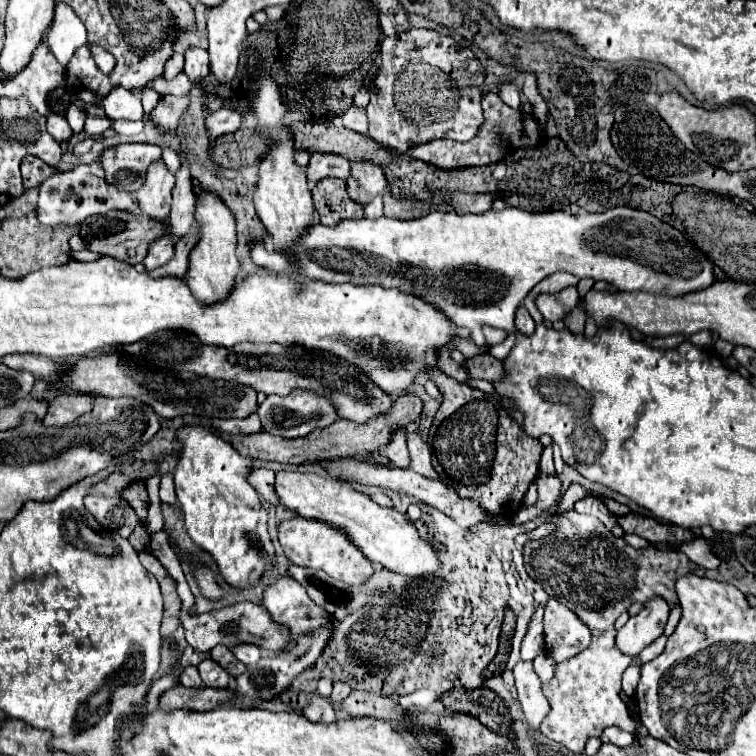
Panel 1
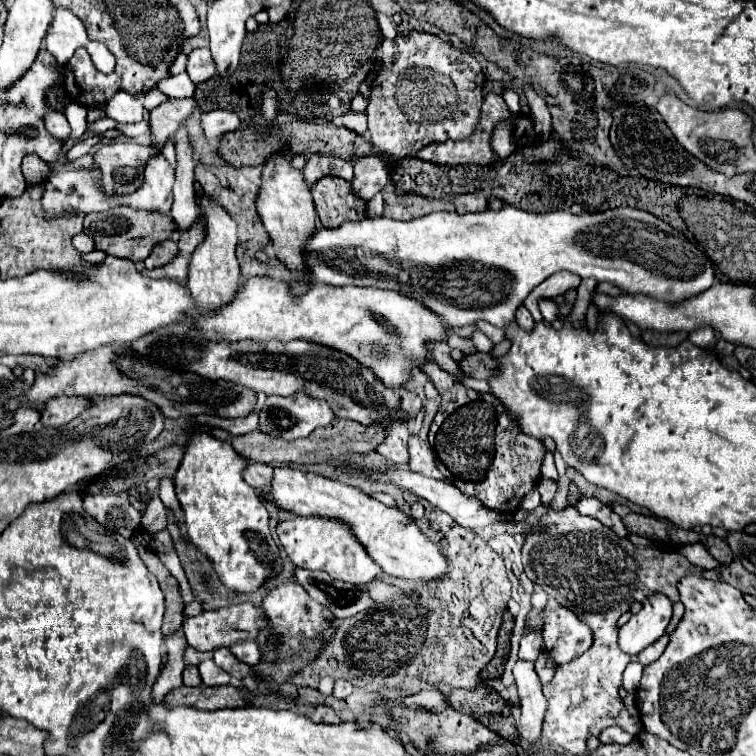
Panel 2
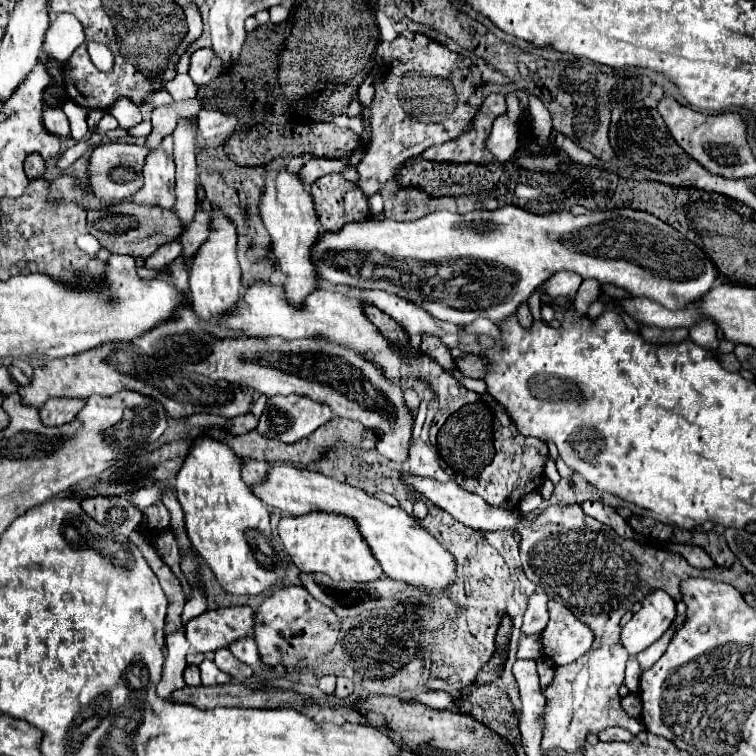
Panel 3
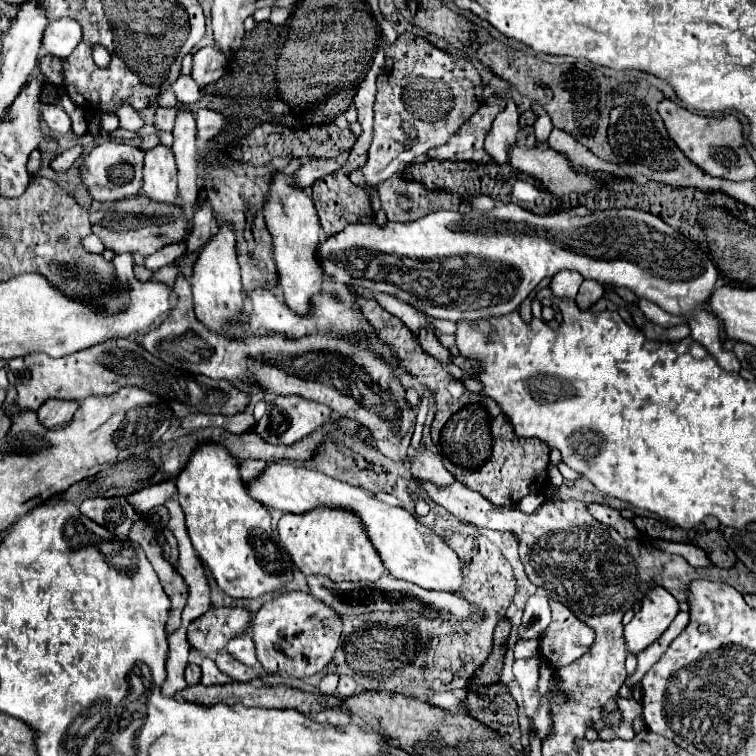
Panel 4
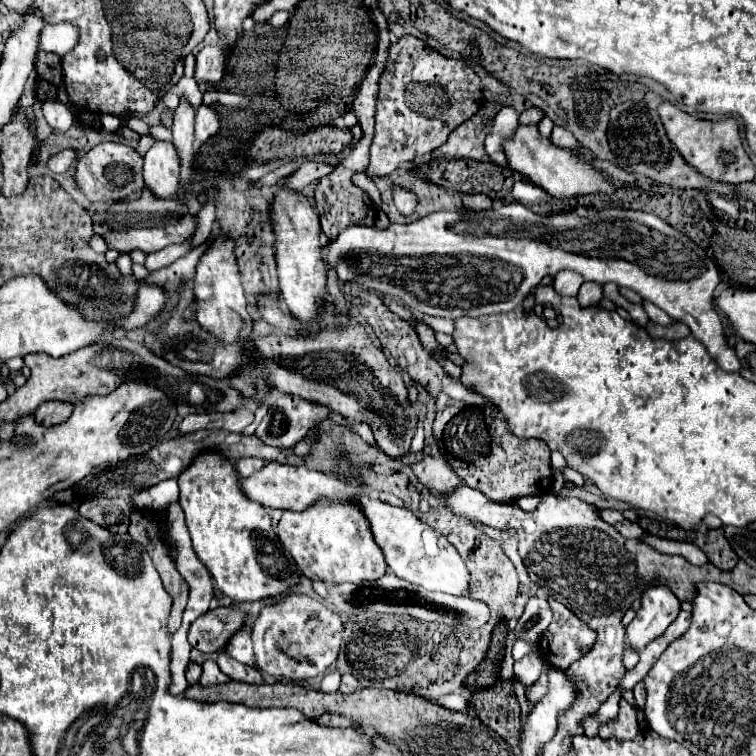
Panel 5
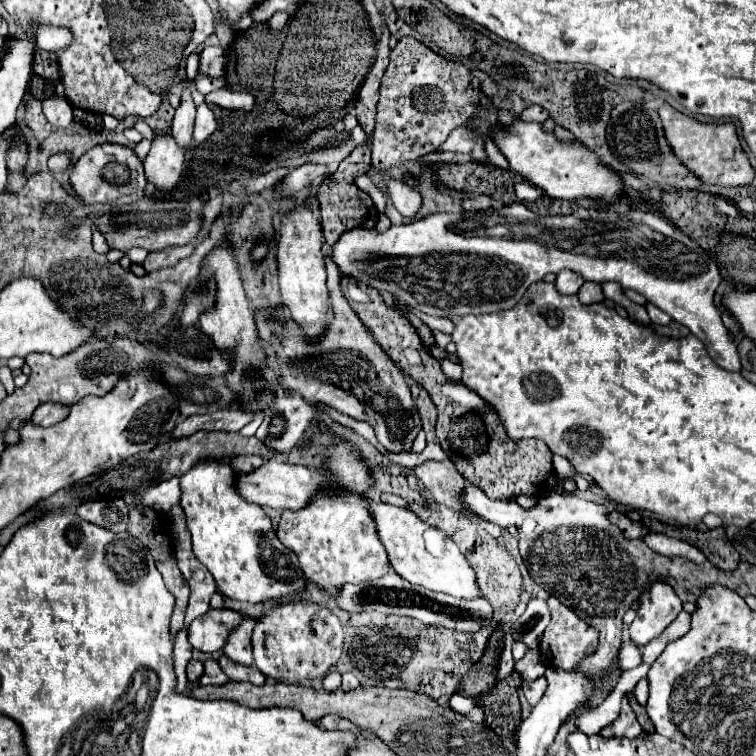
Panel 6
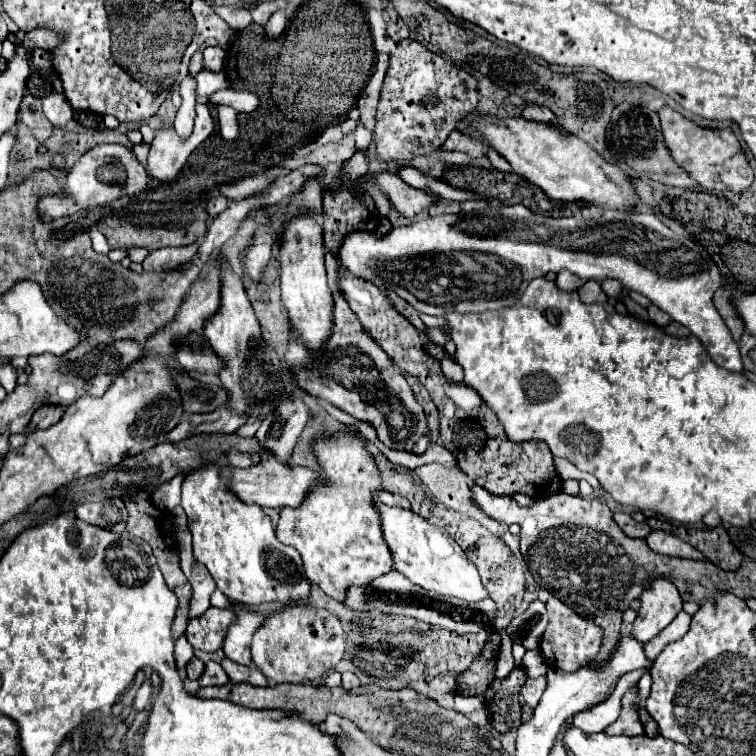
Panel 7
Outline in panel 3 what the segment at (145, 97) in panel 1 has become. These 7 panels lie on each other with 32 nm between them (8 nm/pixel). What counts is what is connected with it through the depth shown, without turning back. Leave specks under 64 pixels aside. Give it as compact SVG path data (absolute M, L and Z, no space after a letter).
M158 90L158 92L154 92L154 94L144 98L144 104L152 106L152 108L162 106L162 104L170 104L170 102L172 102L172 96L168 92L164 92L164 90Z

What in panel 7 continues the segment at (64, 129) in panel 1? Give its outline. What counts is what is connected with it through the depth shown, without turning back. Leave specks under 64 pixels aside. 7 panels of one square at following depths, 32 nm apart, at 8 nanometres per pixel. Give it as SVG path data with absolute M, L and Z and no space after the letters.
M50 94L42 100L44 104L44 114L46 118L56 126L56 128L64 128L70 120L72 120L72 108L68 104L68 100L62 94Z

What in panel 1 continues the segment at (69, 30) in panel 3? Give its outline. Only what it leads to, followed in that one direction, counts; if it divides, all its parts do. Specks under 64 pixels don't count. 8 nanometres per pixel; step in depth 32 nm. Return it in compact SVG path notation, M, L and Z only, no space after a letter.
M64 2L56 4L54 22L48 32L48 46L56 60L66 66L70 58L74 56L76 48L86 44L86 28L80 22L76 14L72 14L72 8Z

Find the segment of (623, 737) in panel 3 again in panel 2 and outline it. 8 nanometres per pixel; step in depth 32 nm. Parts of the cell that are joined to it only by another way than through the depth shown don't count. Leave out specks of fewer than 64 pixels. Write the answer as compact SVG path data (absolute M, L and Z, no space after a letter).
M610 726L610 728L606 728L598 738L600 738L600 742L604 742L604 744L608 744L608 742L614 742L614 744L630 744L634 736L628 734L628 732L624 732L624 730L618 728L618 726Z

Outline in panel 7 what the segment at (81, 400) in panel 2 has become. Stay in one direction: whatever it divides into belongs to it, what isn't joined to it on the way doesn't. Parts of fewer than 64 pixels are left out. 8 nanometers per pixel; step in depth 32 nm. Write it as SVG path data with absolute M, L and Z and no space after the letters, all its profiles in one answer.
M44 404L40 406L32 420L30 420L30 426L32 428L50 428L52 424L60 422L64 416L64 406L56 406L56 404Z

